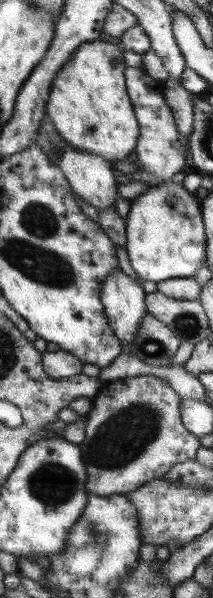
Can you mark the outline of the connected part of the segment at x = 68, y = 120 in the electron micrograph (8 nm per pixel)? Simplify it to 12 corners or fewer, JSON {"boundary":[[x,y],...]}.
{"boundary":[[121,48],[58,69],[46,117],[68,145],[126,160],[139,136]]}

